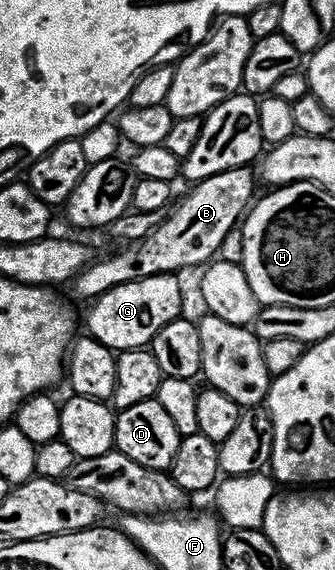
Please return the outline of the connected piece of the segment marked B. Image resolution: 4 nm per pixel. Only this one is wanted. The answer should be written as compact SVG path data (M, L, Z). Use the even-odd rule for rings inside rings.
M250 165L235 166L232 170L217 172L217 176L209 176L194 183L190 187L191 191L179 203L174 203L175 211L171 210L145 237L134 245L124 245L113 256L101 261L98 259L83 268L72 279L72 292L79 298L93 300L121 283L147 278L149 275L174 273L181 267L210 263L218 255L215 253L222 248L235 221L245 214L256 197L255 178L251 175L251 169Z

